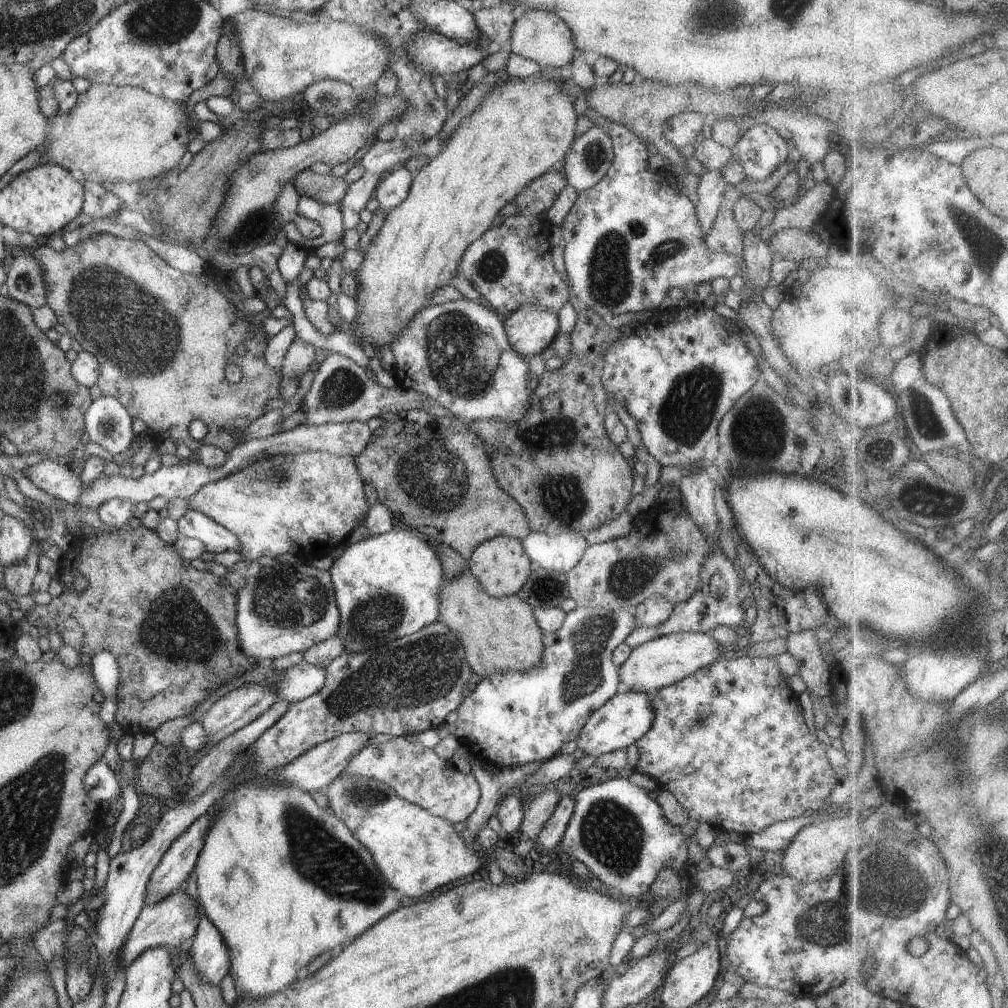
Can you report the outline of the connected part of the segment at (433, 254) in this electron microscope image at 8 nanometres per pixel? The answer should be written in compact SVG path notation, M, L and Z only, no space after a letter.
M520 75L518 78L511 78L510 80L504 80L498 82L493 86L493 90L489 91L486 95L484 101L478 108L471 114L470 126L468 128L460 128L453 132L453 135L448 139L445 147L438 153L437 156L431 158L430 162L426 166L422 167L418 174L415 174L414 180L412 180L408 196L406 200L399 204L396 208L387 212L385 220L382 223L380 230L377 232L375 237L372 239L368 248L365 250L365 257L363 263L357 271L357 293L355 296L355 303L357 306L357 315L355 320L347 325L351 328L352 324L354 326L354 334L360 338L360 340L366 340L368 344L371 344L377 351L380 347L389 346L391 342L398 337L407 323L414 318L414 315L430 306L432 296L438 288L450 284L450 280L457 276L459 262L461 261L461 256L465 253L465 250L470 246L471 242L479 239L484 232L490 228L490 224L494 220L498 211L508 202L513 202L516 195L524 188L533 182L535 178L543 175L552 169L554 164L562 163L565 158L574 137L576 136L576 121L577 114L574 111L574 96L570 97L563 90L560 90L561 83L564 82L562 78L560 79L542 79L540 76L526 76Z

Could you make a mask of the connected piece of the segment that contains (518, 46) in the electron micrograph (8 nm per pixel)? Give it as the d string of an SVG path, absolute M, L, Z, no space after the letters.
M528 9L522 16L516 17L509 45L508 48L512 53L523 60L537 62L545 70L568 68L574 59L575 52L578 51L568 25L555 14L536 9Z

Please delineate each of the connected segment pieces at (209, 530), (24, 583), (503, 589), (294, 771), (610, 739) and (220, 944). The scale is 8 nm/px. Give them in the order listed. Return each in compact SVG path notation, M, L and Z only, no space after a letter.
M188 509L177 525L184 536L202 541L209 552L218 554L226 550L241 554L238 537L201 512Z
M34 540L30 554L25 561L19 562L17 565L5 566L6 570L3 572L6 572L6 588L22 588L22 596L33 592L33 580L39 571L38 544L39 542Z
M506 535L486 539L479 543L472 551L467 566L478 579L480 586L493 597L516 595L528 580L534 567L521 540Z
M354 731L346 733L329 741L321 742L302 753L295 758L290 764L287 764L281 773L276 774L275 780L284 781L291 785L299 786L305 791L325 788L350 764L350 759L356 756L370 742L375 741L375 737L370 733L362 731Z
M628 691L625 694L615 694L608 702L605 702L598 710L595 710L584 723L581 733L577 738L577 748L584 750L585 754L600 756L614 750L628 748L630 744L636 744L642 735L650 730L654 720L652 699L648 693Z
M201 912L196 932L191 939L192 946L187 953L191 956L199 977L219 986L231 967L229 948L206 913Z

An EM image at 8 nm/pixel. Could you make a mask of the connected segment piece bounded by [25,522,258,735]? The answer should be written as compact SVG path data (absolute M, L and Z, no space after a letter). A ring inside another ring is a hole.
M139 522L128 530L100 531L98 538L94 534L89 538L73 538L57 565L64 592L49 604L35 604L25 617L32 626L56 630L62 636L64 647L91 650L94 654L96 650L104 650L117 658L120 676L115 722L126 734L153 733L162 722L188 717L214 690L258 664L239 647L234 587L224 578L196 569L180 558L173 545L164 542L155 530ZM79 575L88 580L89 586L77 592L72 590L72 583Z

